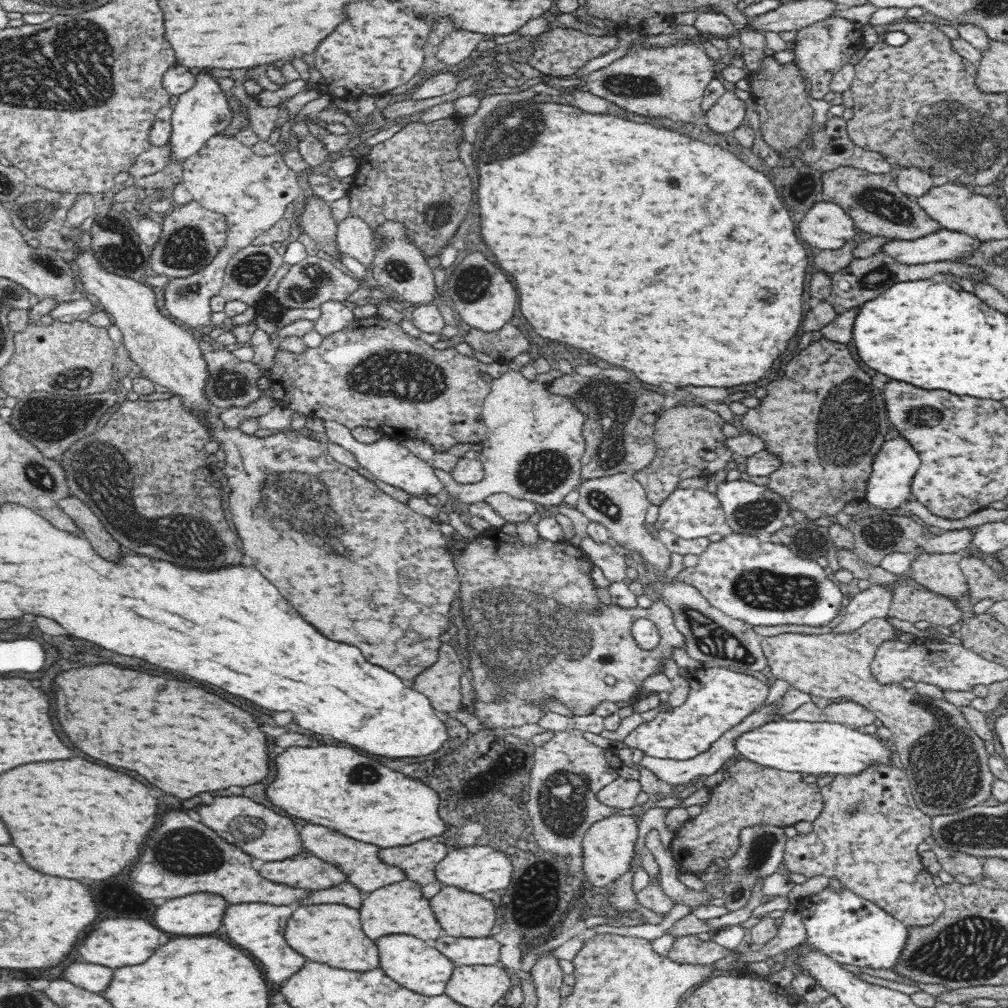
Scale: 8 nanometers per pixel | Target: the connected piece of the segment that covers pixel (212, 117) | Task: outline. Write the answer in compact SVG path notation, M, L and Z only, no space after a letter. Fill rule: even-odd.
M202 71L196 75L193 87L179 94L178 101L169 118L172 130L170 130L168 142L164 144L170 151L168 164L174 162L182 166L187 158L196 154L206 144L207 140L210 140L218 132L222 132L230 124L228 100L222 93L216 79L208 75L206 71Z

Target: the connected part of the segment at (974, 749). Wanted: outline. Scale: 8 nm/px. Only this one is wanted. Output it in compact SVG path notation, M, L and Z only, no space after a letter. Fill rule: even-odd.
M887 617L872 619L851 633L806 635L783 633L777 636L761 637L763 653L775 678L790 683L803 693L832 700L856 702L872 712L883 726L892 731L891 747L895 752L898 766L910 778L910 790L915 804L932 819L938 816L950 816L957 812L984 804L991 798L991 788L996 779L989 768L989 754L985 750L983 739L972 727L967 725L962 712L946 700L920 695L915 687L906 688L902 683L880 683L872 674L871 664L882 643L894 640L896 629Z

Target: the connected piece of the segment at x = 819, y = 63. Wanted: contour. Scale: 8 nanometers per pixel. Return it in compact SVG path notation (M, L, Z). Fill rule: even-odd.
M832 16L815 22L813 25L796 30L792 40L793 52L797 66L802 74L810 78L813 85L812 95L816 100L825 99L831 90L829 84L832 77L850 60L850 56L862 47L862 29L857 22Z

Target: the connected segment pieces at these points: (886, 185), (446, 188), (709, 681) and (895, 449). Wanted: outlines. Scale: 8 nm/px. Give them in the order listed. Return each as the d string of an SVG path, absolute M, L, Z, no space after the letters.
M839 166L822 173L822 201L832 202L852 218L856 229L886 239L915 240L941 230L913 197L904 194L895 179L886 174L874 174L852 166Z
M457 115L430 122L413 120L391 138L374 145L368 154L360 158L359 169L352 176L348 194L350 215L362 218L373 232L385 221L400 222L406 226L408 237L426 257L439 254L464 223L472 202L472 180L458 155L459 143L466 141L463 128L467 124L466 119Z
M706 667L694 669L686 676L688 683L690 683L690 693L684 704L673 708L669 712L660 712L657 716L645 722L635 730L630 732L626 738L623 739L625 745L630 749L638 749L643 751L644 755L652 756L653 758L672 759L672 760L689 760L695 758L698 754L703 754L710 749L714 741L722 737L728 730L734 728L750 717L755 711L760 709L767 700L769 695L769 686L764 684L759 675L742 673L732 668L725 667Z
M901 434L889 440L884 440L880 450L874 454L872 460L872 470L866 482L865 499L876 508L898 508L900 504L905 504L906 500L912 499L910 493L911 481L917 474L920 466L920 457L916 449Z

